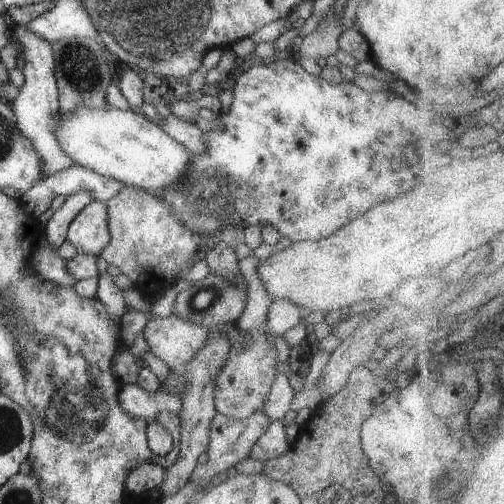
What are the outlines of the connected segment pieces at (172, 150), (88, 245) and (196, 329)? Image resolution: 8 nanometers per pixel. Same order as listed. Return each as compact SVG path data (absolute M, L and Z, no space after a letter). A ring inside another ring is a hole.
M78 105L71 110L71 113L62 114L53 128L53 133L62 152L76 165L148 192L163 191L169 189L174 181L181 182L184 169L187 169L187 164L192 158L192 154L182 144L178 144L168 136L156 122L146 120L142 112L132 108L125 111L110 105L99 105L99 107Z
M94 199L73 218L67 230L67 240L78 253L98 256L110 242L107 206Z
M176 315L156 317L142 328L149 349L171 369L182 368L204 346L211 327L182 320Z

